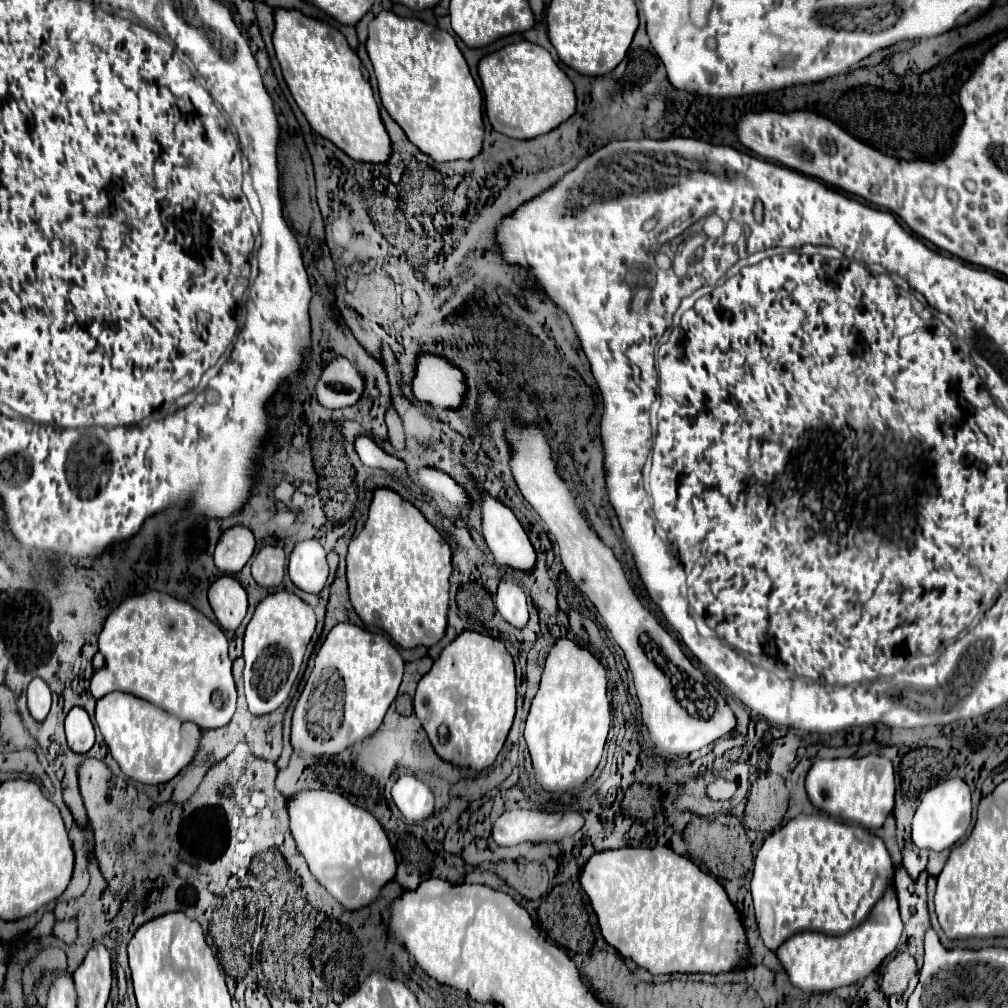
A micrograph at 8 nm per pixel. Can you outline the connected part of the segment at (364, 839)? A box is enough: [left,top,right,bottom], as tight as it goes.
[287,790,395,910]

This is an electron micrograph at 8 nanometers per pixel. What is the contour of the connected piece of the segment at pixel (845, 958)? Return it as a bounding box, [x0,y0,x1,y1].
[777,888,903,994]

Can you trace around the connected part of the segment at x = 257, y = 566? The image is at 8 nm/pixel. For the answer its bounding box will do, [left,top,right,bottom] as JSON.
[251,546,285,586]

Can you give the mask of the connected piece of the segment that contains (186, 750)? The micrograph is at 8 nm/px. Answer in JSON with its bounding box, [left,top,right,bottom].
[95,692,201,784]

